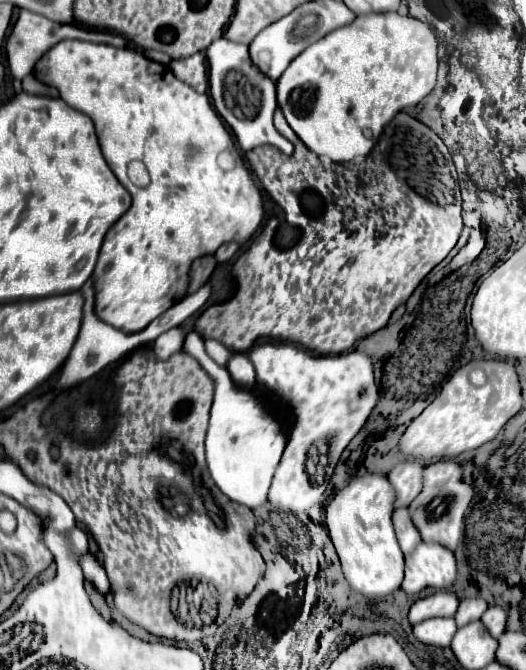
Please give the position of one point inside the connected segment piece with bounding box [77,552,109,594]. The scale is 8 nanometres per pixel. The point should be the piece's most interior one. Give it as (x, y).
(94, 572)

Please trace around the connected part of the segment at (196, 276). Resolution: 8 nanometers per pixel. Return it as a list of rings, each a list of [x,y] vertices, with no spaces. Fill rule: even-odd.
[[[207,254],[207,256],[201,256],[193,262],[191,266],[191,284],[189,284],[189,294],[193,294],[195,290],[199,290],[213,274],[217,266],[217,260],[213,254]]]

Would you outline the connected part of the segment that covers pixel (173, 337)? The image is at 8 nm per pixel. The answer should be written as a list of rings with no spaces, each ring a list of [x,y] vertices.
[[[175,326],[173,330],[167,330],[163,332],[155,342],[153,342],[153,352],[159,360],[167,360],[169,356],[173,356],[175,352],[179,352],[183,348],[183,342],[185,342],[185,332]]]

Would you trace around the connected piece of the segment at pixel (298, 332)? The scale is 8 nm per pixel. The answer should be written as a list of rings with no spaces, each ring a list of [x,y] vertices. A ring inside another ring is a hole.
[[[277,110],[275,112],[275,128],[279,134],[283,134],[293,146],[295,152],[291,156],[283,154],[281,150],[277,150],[277,146],[259,146],[253,148],[245,154],[251,170],[257,174],[261,186],[265,188],[265,192],[273,198],[273,202],[281,208],[279,216],[271,216],[267,220],[267,224],[263,226],[263,230],[259,232],[259,236],[255,238],[255,242],[251,242],[251,246],[245,250],[245,254],[241,254],[235,260],[235,266],[231,268],[231,274],[237,280],[237,292],[231,300],[221,302],[221,304],[213,304],[209,308],[205,308],[201,312],[201,316],[195,320],[195,332],[199,332],[203,338],[215,338],[221,344],[225,344],[231,350],[237,352],[245,352],[253,346],[253,342],[259,336],[265,338],[275,338],[275,340],[289,340],[289,342],[297,342],[303,344],[307,350],[313,350],[317,354],[341,354],[343,350],[353,348],[361,338],[381,330],[383,326],[387,326],[393,310],[407,302],[407,298],[413,294],[413,290],[417,288],[417,284],[453,250],[453,246],[459,240],[461,228],[463,228],[463,220],[461,220],[461,194],[459,194],[459,180],[457,180],[457,172],[451,160],[451,154],[447,150],[447,146],[443,144],[443,140],[429,130],[425,124],[421,124],[419,120],[411,118],[405,112],[399,112],[383,130],[381,138],[377,140],[375,148],[371,150],[371,154],[367,158],[357,158],[355,162],[349,164],[335,164],[335,162],[321,162],[321,156],[313,154],[311,150],[307,150],[305,144],[301,144],[301,140],[295,136],[295,132],[289,128],[289,124],[283,118],[283,112]]]

